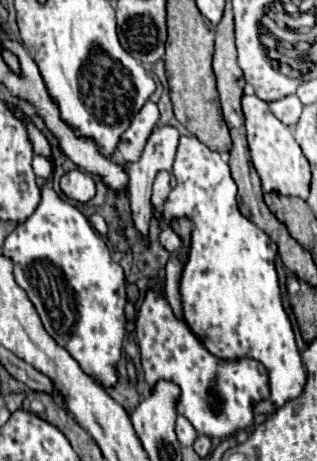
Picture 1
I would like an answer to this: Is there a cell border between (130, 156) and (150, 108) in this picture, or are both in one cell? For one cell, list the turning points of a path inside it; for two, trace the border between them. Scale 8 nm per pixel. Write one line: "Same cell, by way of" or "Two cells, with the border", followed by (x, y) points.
Same cell, by way of (142, 134)

